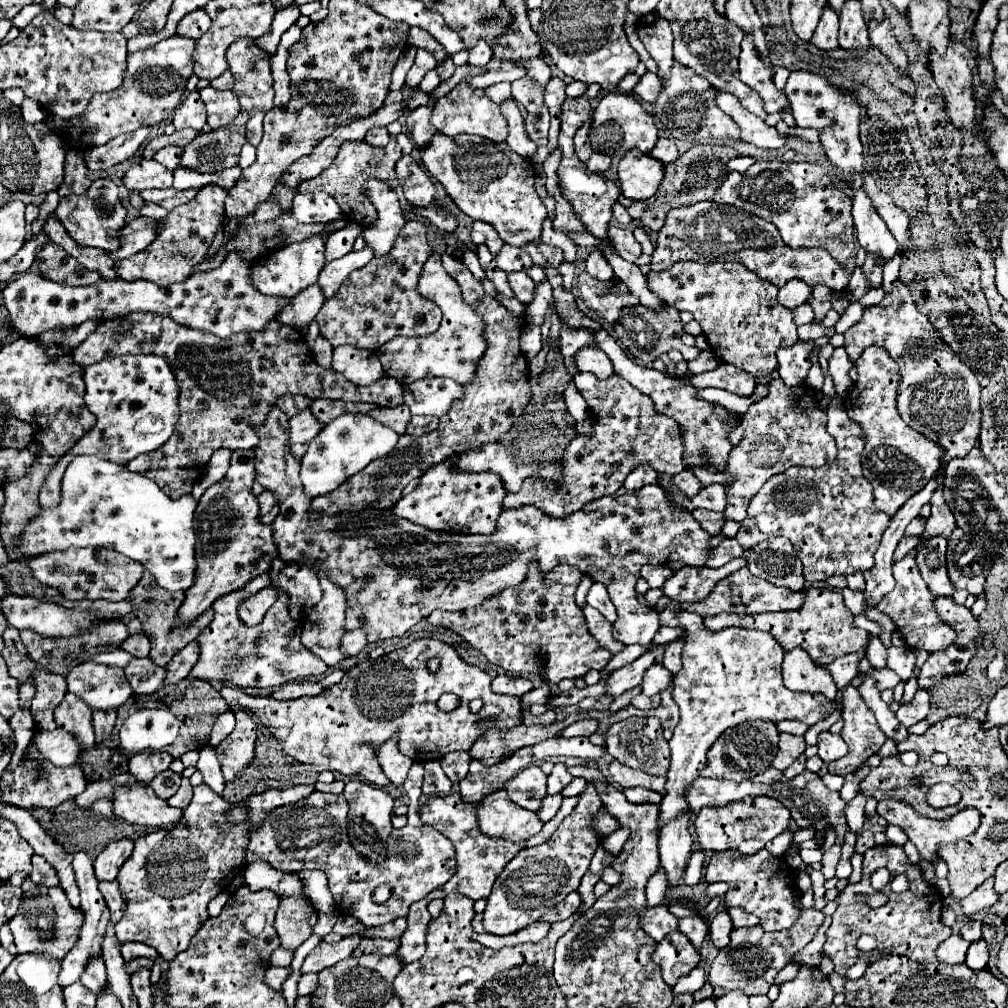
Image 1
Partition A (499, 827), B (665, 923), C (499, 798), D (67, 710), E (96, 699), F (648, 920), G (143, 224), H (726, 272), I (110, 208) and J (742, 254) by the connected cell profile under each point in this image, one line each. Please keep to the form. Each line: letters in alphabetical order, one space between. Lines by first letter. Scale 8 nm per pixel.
A C
B F
D
E
G
H
I
J

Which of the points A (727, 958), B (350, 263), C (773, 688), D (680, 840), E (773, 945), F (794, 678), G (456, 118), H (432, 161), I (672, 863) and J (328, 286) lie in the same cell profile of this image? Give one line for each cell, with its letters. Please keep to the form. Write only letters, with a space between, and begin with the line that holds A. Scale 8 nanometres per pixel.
A E
B J
C
D I
F
G
H

